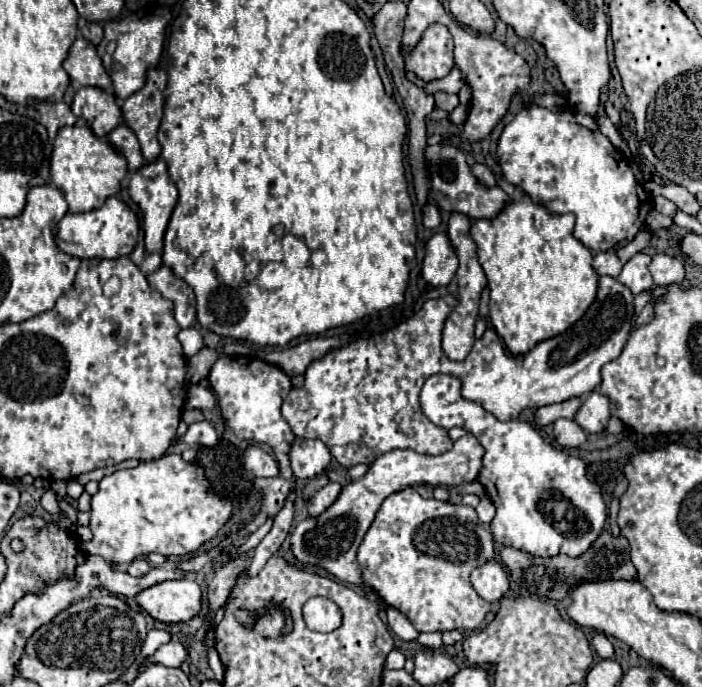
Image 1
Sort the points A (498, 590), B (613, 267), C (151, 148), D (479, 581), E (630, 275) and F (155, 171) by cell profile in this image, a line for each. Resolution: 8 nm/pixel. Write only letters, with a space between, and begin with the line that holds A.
A D
B
C
E
F

